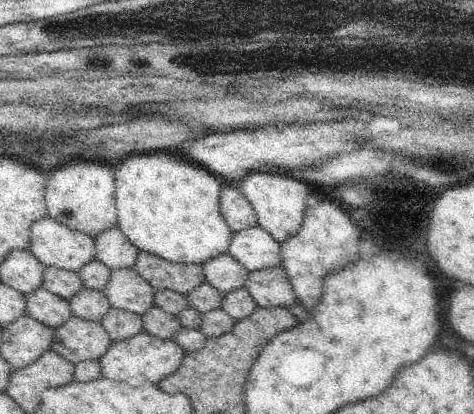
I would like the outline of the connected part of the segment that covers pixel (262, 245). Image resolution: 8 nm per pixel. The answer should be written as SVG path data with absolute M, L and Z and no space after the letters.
M258 224L247 230L235 232L227 250L250 272L281 265L280 243Z

